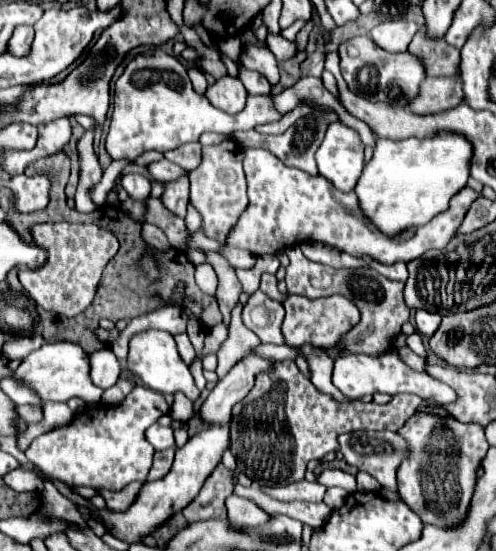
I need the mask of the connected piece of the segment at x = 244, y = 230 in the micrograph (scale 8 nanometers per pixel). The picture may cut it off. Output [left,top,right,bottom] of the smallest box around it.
[226,150,480,264]

